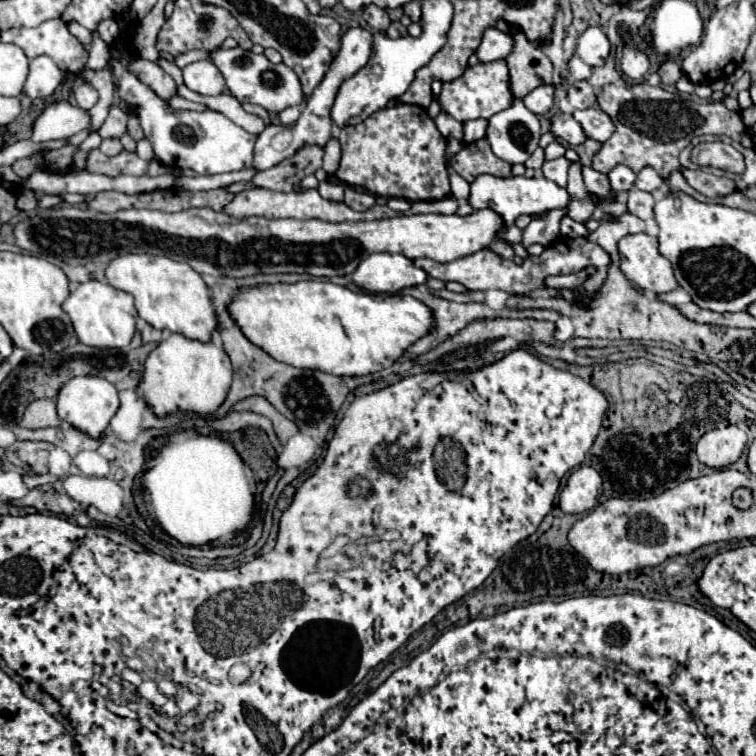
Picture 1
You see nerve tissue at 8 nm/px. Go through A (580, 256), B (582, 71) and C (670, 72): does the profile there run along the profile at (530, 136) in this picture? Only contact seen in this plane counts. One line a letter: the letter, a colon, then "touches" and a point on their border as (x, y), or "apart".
A: apart
B: apart
C: apart

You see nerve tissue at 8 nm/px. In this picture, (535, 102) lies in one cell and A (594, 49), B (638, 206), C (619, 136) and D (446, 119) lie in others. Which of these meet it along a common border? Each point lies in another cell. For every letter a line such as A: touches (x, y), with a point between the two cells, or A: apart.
A: apart
B: apart
C: apart
D: apart

